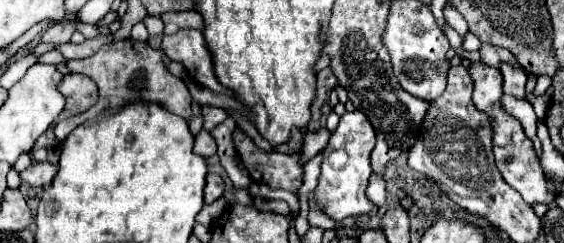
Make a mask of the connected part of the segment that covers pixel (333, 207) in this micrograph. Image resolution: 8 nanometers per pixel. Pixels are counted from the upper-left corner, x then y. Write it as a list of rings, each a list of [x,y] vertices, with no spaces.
[[[359,110],[347,112],[341,116],[337,130],[331,134],[327,148],[321,152],[321,176],[315,188],[315,202],[321,212],[325,212],[333,220],[343,220],[349,216],[361,218],[371,214],[375,204],[367,198],[367,184],[371,176],[371,150],[375,148],[375,130],[367,116]]]

